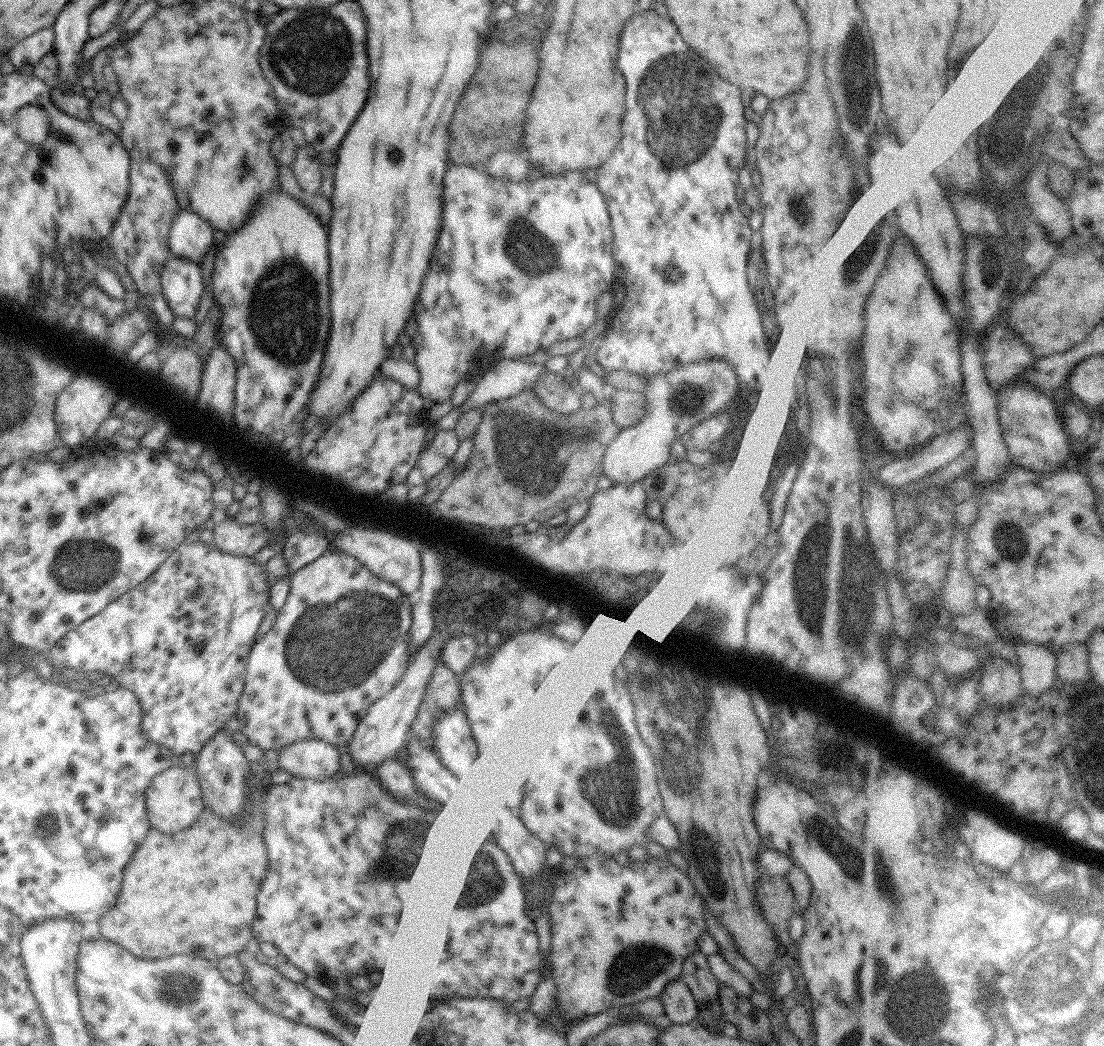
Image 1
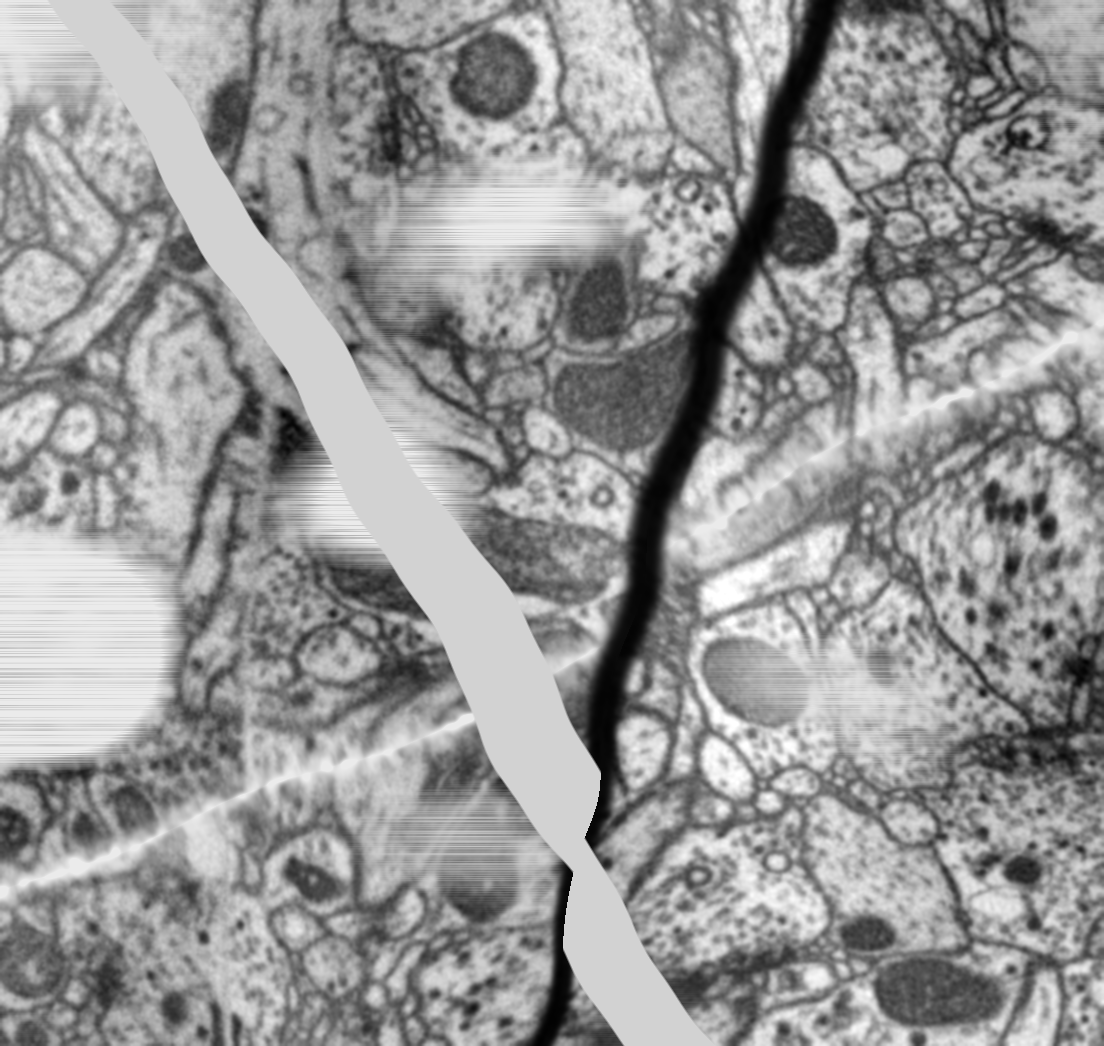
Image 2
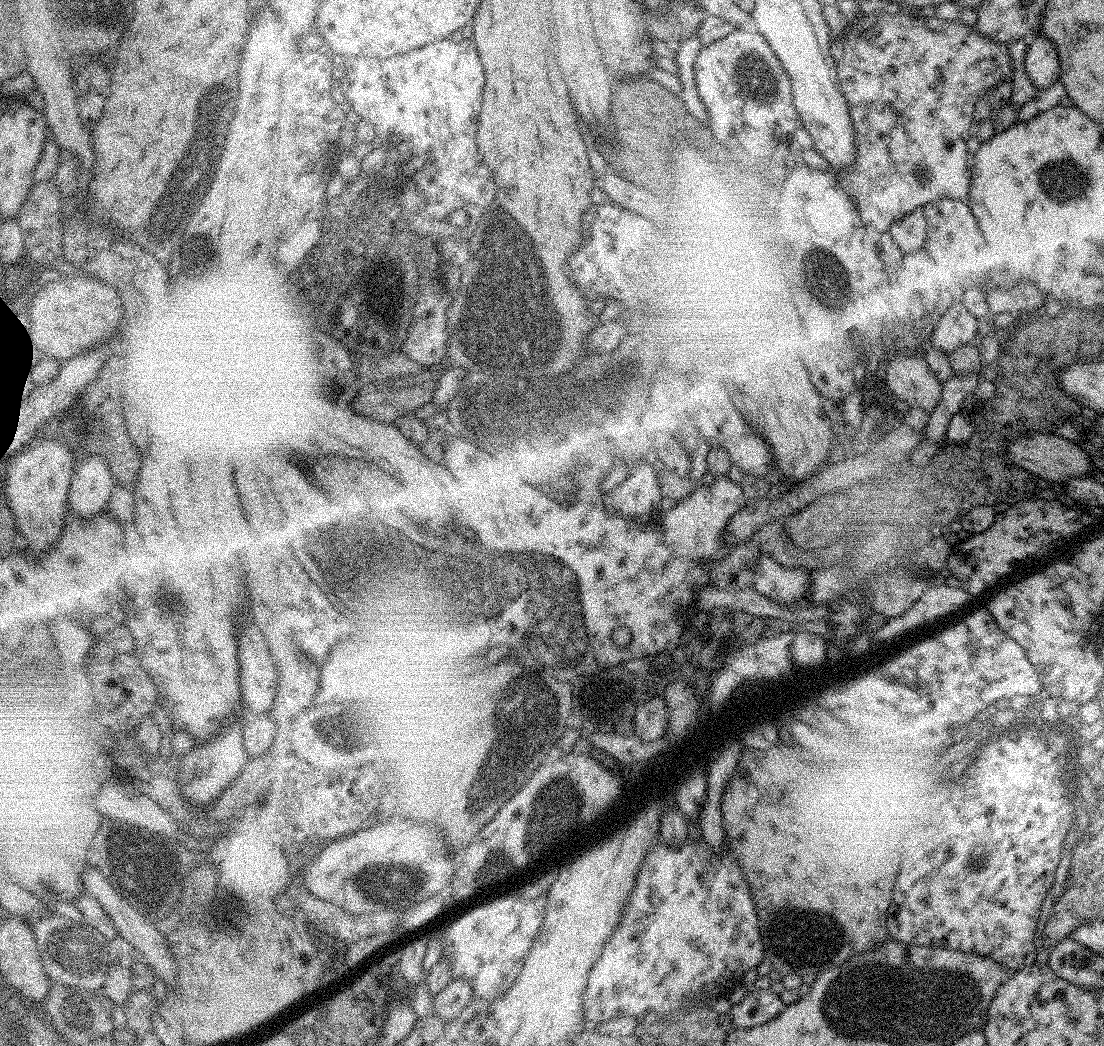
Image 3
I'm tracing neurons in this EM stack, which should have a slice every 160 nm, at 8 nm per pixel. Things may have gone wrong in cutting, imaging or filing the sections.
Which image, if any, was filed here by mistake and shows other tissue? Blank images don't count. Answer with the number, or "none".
none

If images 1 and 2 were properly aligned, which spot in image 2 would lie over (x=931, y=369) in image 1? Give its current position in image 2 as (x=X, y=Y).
(x=157, y=326)

